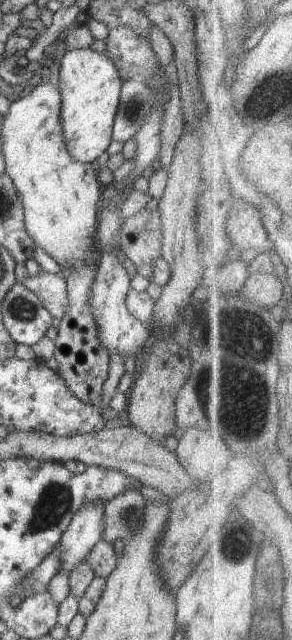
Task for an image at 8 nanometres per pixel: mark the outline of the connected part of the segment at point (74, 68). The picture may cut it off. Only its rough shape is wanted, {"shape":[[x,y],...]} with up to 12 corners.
{"shape":[[105,53],[62,57],[62,135],[72,159],[108,149],[122,82]]}

